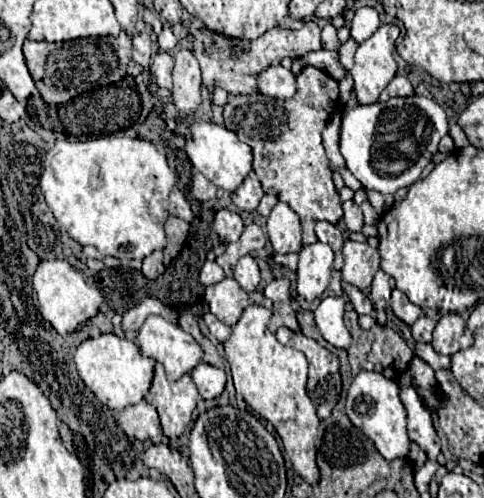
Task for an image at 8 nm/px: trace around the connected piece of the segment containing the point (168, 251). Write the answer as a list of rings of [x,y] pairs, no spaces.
[[[169,215],[167,221],[165,221],[165,235],[167,235],[167,247],[165,247],[165,263],[169,263],[183,247],[185,239],[187,239],[187,233],[189,233],[189,223],[175,217],[175,215]]]

